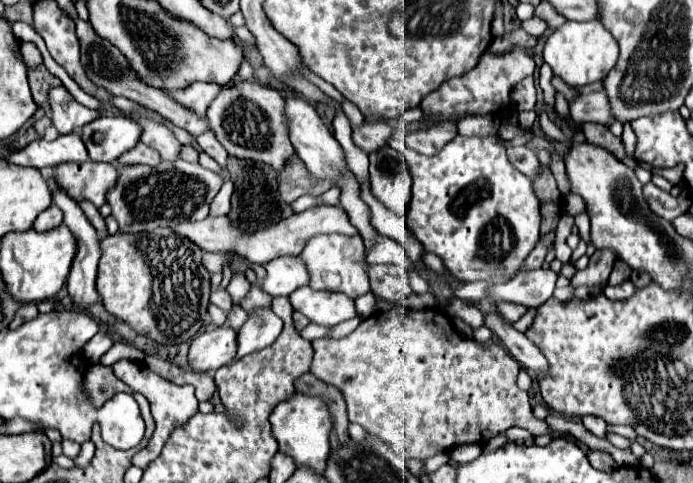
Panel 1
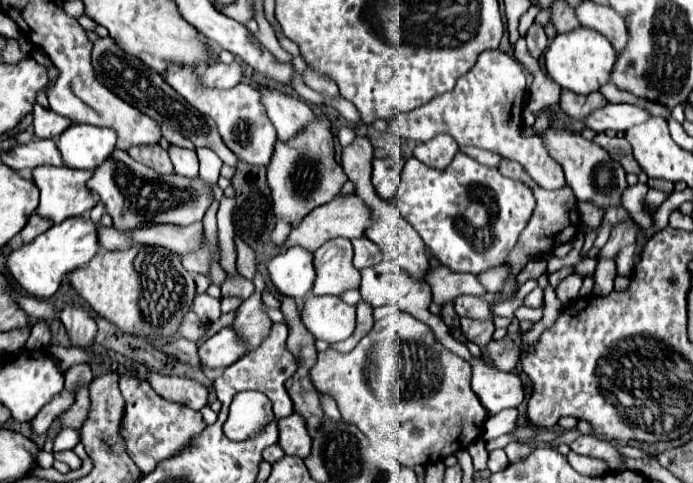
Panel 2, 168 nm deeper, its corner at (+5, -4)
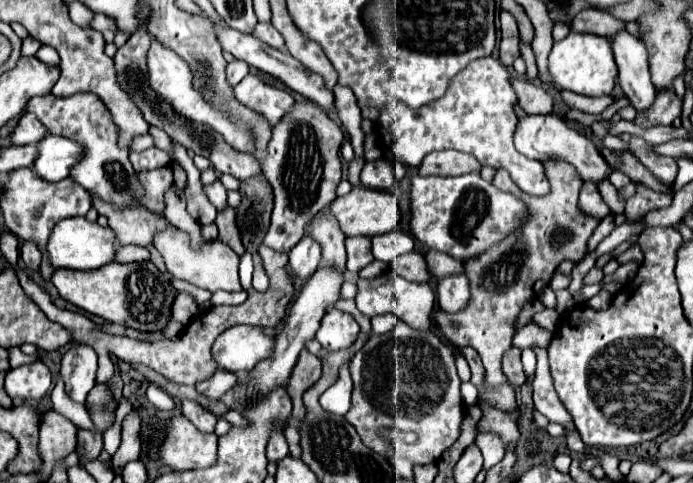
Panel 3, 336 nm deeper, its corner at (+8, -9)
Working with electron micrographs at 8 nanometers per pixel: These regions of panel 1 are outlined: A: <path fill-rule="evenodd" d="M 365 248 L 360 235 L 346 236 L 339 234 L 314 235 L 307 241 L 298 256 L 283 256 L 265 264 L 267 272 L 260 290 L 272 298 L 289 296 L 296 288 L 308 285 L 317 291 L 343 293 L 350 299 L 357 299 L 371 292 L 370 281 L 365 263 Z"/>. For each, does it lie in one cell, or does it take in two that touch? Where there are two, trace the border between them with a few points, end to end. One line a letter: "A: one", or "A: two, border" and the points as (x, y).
A: two, border (299, 256), (299, 260), (307, 271), (308, 284)

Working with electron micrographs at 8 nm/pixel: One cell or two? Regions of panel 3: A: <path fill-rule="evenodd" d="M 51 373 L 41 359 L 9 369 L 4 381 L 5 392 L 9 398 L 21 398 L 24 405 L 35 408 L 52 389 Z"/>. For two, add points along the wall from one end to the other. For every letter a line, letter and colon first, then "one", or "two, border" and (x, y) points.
A: one

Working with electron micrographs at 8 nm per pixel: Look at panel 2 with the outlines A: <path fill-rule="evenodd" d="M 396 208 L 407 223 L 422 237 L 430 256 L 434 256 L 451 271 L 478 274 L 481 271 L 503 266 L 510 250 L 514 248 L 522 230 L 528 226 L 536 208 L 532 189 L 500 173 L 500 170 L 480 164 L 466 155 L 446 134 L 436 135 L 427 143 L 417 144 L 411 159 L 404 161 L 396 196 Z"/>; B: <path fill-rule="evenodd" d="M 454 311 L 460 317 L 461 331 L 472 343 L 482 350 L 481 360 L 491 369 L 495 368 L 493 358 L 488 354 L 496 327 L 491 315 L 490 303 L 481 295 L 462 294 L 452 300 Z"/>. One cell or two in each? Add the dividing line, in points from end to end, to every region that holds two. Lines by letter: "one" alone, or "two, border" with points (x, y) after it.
A: two, border (460, 149), (442, 169), (433, 169), (418, 158), (413, 157)
B: two, border (491, 316), (485, 319), (478, 319), (465, 315), (460, 318)

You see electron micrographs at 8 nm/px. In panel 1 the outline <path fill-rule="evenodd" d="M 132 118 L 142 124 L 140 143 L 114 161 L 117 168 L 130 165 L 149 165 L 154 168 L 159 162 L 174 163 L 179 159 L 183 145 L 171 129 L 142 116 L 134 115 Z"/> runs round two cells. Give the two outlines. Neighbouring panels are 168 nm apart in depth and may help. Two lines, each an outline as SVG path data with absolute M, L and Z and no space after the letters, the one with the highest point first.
M134 115L133 119L142 124L143 132L140 142L156 149L159 153L161 162L174 163L179 159L183 145L176 139L173 131L165 125L157 123L142 116Z
M140 142L133 149L119 156L114 164L119 169L130 165L149 165L154 168L159 162L161 162L161 159L156 149Z

